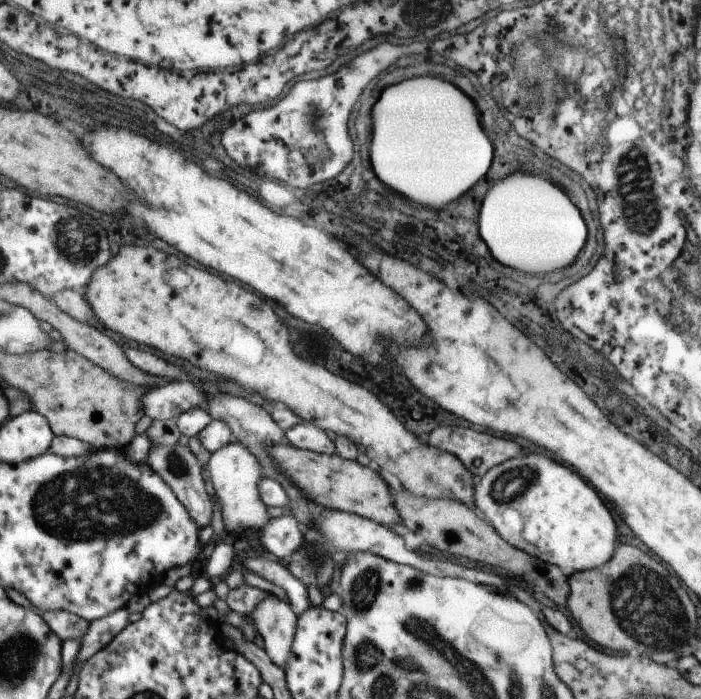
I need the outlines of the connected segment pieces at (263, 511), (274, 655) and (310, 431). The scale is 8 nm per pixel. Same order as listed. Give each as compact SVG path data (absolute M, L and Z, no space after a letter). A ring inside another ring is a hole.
M230 442L211 453L207 465L210 480L220 504L226 533L230 534L228 530L242 532L242 530L250 528L250 530L256 530L254 532L254 536L256 536L257 532L260 532L260 528L271 519L267 506L262 501L260 490L258 490L264 476L260 458L244 444Z
M269 593L247 618L257 627L262 636L264 650L276 666L284 669L292 655L293 641L297 632L297 613L289 602Z
M301 422L285 432L286 441L290 445L302 450L325 454L336 455L335 442L330 440L326 432L313 426L310 422Z

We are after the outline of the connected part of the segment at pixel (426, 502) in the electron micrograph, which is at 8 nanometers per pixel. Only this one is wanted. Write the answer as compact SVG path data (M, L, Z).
M406 489L402 492L391 490L394 492L394 504L397 505L398 512L402 516L400 522L414 534L420 534L425 543L451 556L462 556L462 558L488 564L488 566L501 566L505 570L505 575L518 576L532 583L532 586L542 590L556 604L564 606L568 602L570 586L567 576L562 573L560 567L546 564L546 561L538 560L530 556L530 553L510 546L506 540L502 540L502 536L498 536L493 525L480 516L475 508L462 504L458 500L452 500L452 498L430 500L430 498L416 496Z

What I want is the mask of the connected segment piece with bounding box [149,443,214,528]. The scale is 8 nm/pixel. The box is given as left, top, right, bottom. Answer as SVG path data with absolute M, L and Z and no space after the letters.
M176 443L172 446L153 446L149 456L149 464L162 476L162 480L170 487L174 496L180 500L182 506L188 510L190 518L194 520L194 524L198 528L204 528L210 524L212 520L212 512L214 512L214 504L210 500L210 496L206 493L206 484L202 477L201 464L192 454L189 446Z

